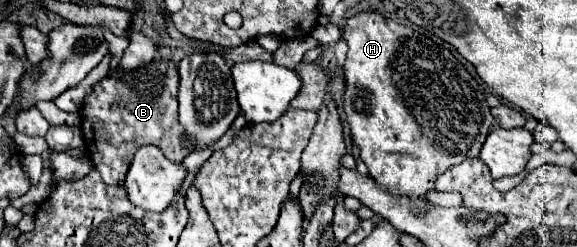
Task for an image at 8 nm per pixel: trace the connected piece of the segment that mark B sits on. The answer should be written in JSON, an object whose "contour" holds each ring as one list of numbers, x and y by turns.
{"contour":[[154,59,146,67,136,71,116,71,104,77,92,87,92,95,84,99,82,105,82,131,86,139,86,151,92,159,96,171,100,171,102,181,108,185,122,185,132,165,134,153,142,145,156,145,170,161,182,161,190,151,194,151,192,141,184,141,184,127,178,123,178,69,174,61]]}

